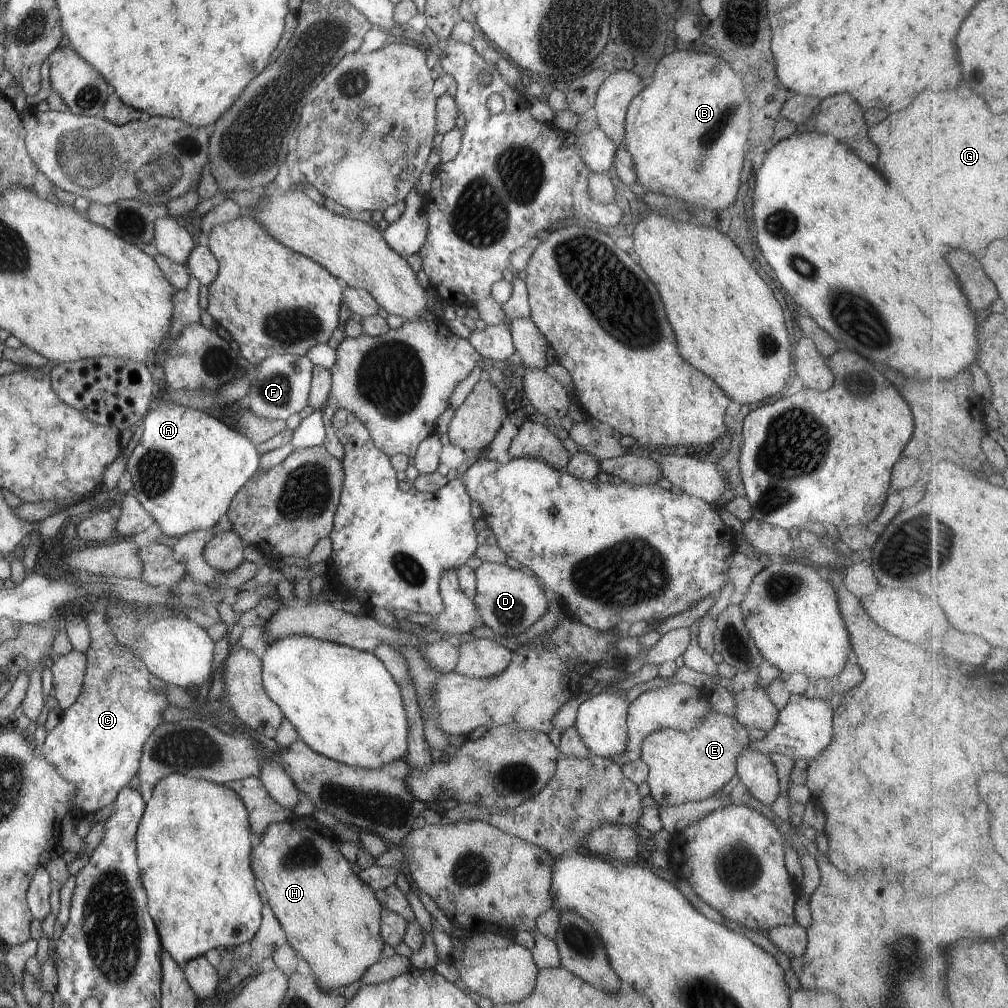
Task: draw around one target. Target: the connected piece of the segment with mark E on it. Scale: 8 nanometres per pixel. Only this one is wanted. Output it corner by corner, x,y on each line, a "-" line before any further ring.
712,710
694,730
664,728
648,734
640,746
640,759
649,766
651,798
661,807
707,799
737,773
736,758
749,746
749,730
734,715

